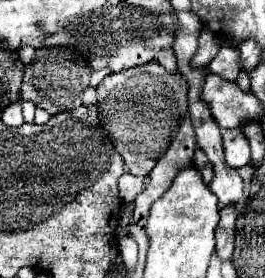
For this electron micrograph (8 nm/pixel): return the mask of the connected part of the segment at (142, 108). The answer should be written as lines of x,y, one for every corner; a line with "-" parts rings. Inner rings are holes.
147,63
119,73
111,73
97,87
99,119
117,153
123,157
127,171
149,175
155,161
167,151
181,119
187,113
187,81
181,73
169,73
159,63

